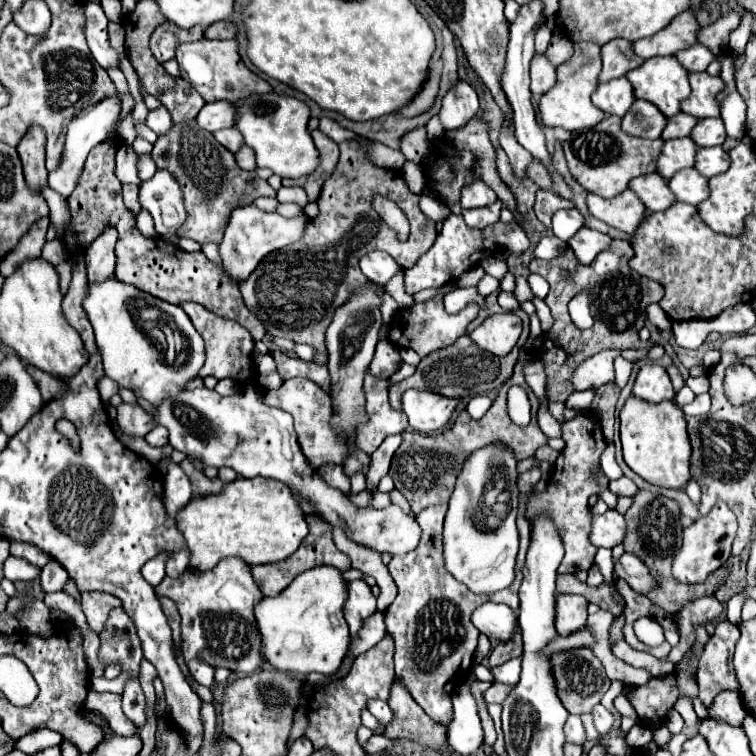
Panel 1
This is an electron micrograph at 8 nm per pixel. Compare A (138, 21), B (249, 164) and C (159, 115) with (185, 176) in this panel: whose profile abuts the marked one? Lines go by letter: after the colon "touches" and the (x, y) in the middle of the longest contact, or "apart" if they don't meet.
A: touches (182, 122)
B: touches (240, 166)
C: touches (167, 131)

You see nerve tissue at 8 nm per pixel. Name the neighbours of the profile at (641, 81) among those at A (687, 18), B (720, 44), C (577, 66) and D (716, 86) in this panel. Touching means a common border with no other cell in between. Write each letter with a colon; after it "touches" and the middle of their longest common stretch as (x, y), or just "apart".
A: touches (660, 55)
B: apart
C: apart
D: touches (689, 93)

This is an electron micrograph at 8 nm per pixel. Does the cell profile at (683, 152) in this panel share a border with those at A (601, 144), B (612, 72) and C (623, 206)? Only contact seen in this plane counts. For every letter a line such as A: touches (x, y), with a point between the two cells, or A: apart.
A: touches (659, 155)
B: apart
C: apart

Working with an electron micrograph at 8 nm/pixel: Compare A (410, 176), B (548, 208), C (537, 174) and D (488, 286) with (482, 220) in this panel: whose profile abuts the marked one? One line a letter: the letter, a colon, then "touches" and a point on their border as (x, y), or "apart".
A: apart
B: apart
C: apart
D: apart

